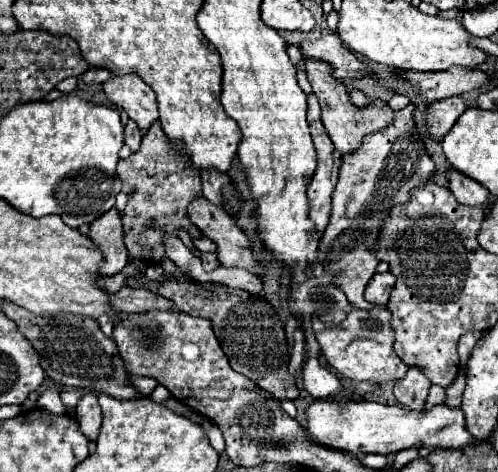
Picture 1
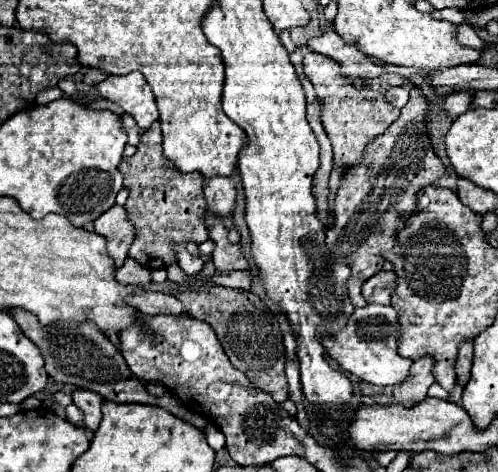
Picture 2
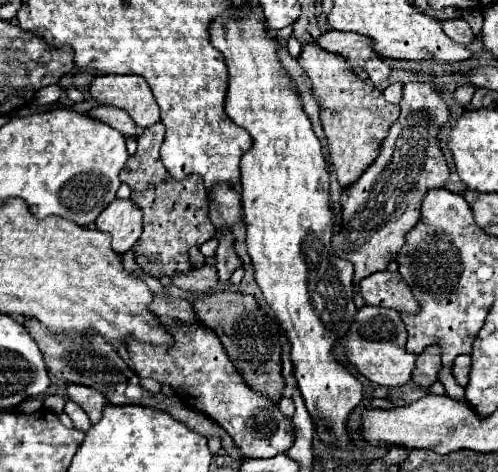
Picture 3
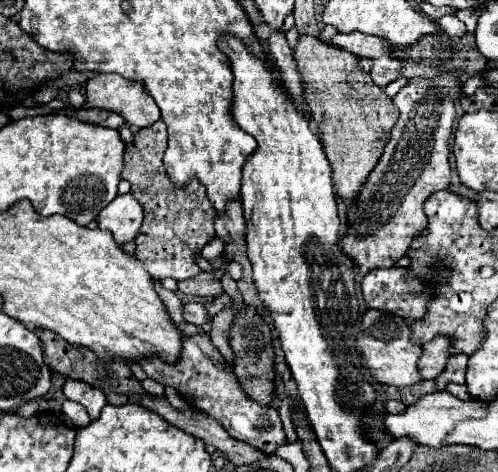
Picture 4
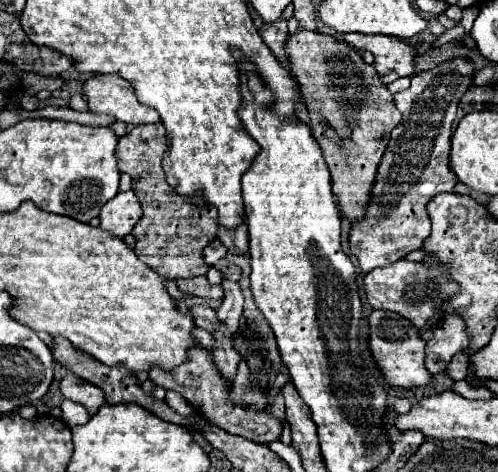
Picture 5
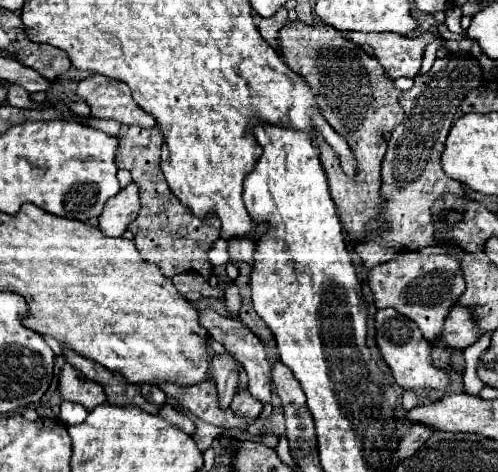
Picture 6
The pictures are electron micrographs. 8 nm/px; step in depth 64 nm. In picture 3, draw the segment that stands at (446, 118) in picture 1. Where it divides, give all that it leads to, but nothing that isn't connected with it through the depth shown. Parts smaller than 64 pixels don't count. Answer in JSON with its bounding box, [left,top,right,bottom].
[454,84,476,106]

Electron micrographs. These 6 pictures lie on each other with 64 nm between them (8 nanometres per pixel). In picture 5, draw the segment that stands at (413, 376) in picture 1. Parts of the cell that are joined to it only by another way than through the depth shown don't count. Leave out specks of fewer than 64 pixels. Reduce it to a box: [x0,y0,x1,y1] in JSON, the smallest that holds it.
[426,314,470,374]

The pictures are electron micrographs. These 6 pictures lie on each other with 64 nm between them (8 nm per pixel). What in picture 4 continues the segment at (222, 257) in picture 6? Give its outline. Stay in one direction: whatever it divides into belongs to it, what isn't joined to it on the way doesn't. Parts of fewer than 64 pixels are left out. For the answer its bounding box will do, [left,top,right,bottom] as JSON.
[202,240,222,262]

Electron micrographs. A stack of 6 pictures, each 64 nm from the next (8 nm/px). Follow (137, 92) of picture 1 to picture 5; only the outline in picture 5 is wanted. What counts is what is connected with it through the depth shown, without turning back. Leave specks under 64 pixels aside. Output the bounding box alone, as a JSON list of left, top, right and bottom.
[82,74,158,126]

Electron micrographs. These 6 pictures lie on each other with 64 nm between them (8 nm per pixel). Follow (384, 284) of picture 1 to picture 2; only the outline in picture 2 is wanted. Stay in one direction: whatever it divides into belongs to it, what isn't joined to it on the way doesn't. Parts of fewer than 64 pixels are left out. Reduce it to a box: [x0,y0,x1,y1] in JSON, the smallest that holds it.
[362,270,396,304]

